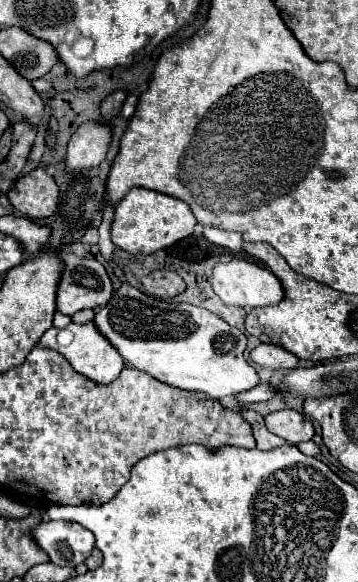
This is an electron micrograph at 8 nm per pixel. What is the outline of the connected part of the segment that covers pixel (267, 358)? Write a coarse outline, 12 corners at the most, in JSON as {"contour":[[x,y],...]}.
{"contour":[[261,343],[251,361],[271,369],[293,369],[299,359],[283,347]]}

